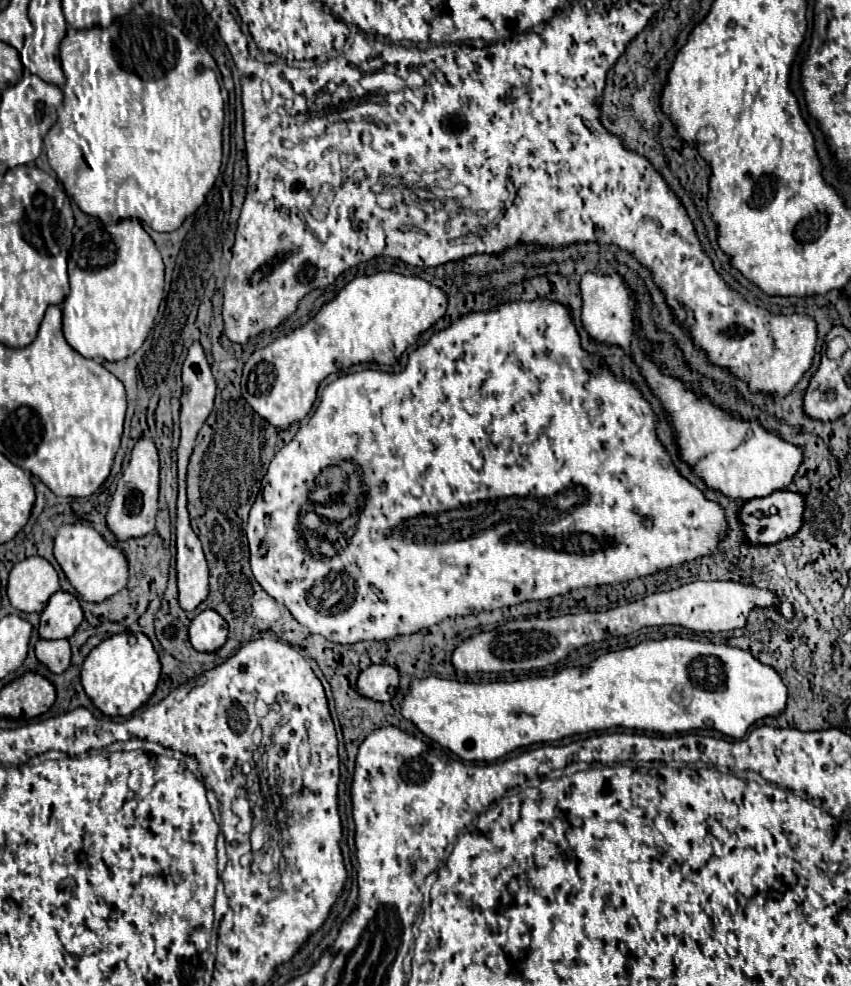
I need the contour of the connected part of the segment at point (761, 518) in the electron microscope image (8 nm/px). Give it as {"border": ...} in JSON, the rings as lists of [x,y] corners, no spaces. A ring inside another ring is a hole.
{"border":[[[777,490],[767,498],[747,500],[739,508],[739,522],[743,526],[745,542],[753,544],[753,546],[777,544],[777,542],[793,536],[801,528],[801,518],[803,518],[803,496],[801,494],[793,494],[789,490]],[[771,508],[777,508],[777,512],[771,514]]]}

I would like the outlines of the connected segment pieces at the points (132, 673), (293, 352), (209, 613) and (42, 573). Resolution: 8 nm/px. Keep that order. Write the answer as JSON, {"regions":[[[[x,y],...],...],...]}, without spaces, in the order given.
{"regions":[[[[115,634],[89,652],[81,666],[81,684],[95,708],[105,716],[129,716],[151,698],[159,682],[159,674],[159,656],[145,634],[135,634],[133,642],[129,634]]],[[[377,272],[351,280],[335,300],[293,334],[257,350],[243,366],[241,392],[247,404],[277,430],[303,420],[317,398],[319,384],[333,372],[353,364],[395,366],[401,354],[417,342],[447,310],[447,296],[429,282],[395,272]]],[[[203,610],[189,626],[189,642],[197,652],[217,652],[227,640],[227,622],[215,610]]],[[[31,556],[15,564],[7,582],[9,602],[21,612],[41,612],[57,590],[59,576],[41,556]]]]}

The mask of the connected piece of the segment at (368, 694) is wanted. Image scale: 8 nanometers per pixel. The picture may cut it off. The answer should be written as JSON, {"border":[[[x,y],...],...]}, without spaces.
{"border":[[[371,664],[357,678],[357,692],[369,700],[389,702],[399,686],[399,674],[387,664]]]}

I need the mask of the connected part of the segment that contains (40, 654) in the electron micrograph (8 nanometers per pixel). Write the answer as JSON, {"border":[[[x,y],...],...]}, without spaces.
{"border":[[[39,640],[35,644],[37,660],[53,674],[63,674],[71,662],[71,650],[67,640]]]}

